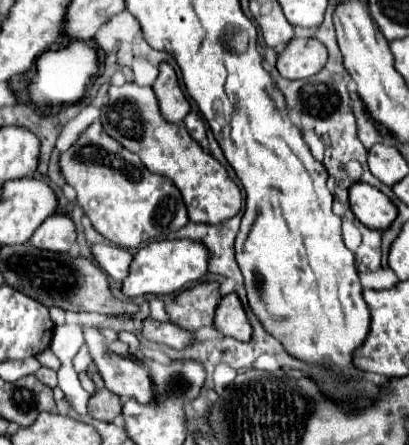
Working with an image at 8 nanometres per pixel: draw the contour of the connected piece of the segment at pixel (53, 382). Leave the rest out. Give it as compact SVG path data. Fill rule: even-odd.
M39 368L35 376L37 376L43 384L47 384L49 388L55 388L55 386L57 386L57 372L51 370L51 368Z

